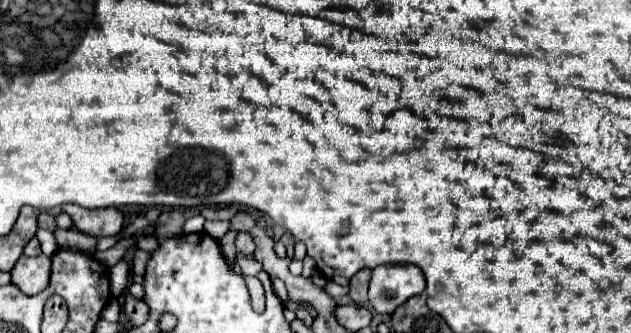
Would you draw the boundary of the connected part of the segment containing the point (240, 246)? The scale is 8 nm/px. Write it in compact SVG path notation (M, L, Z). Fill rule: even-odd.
M239 232L235 240L236 253L248 256L254 253L255 243L249 233Z

